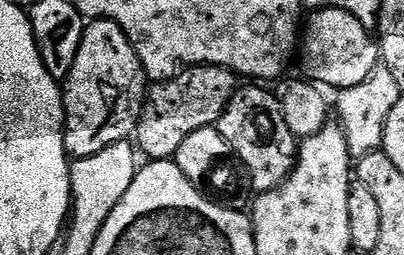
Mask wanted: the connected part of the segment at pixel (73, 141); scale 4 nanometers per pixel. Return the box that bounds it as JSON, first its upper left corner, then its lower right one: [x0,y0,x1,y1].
[62,19,146,160]

